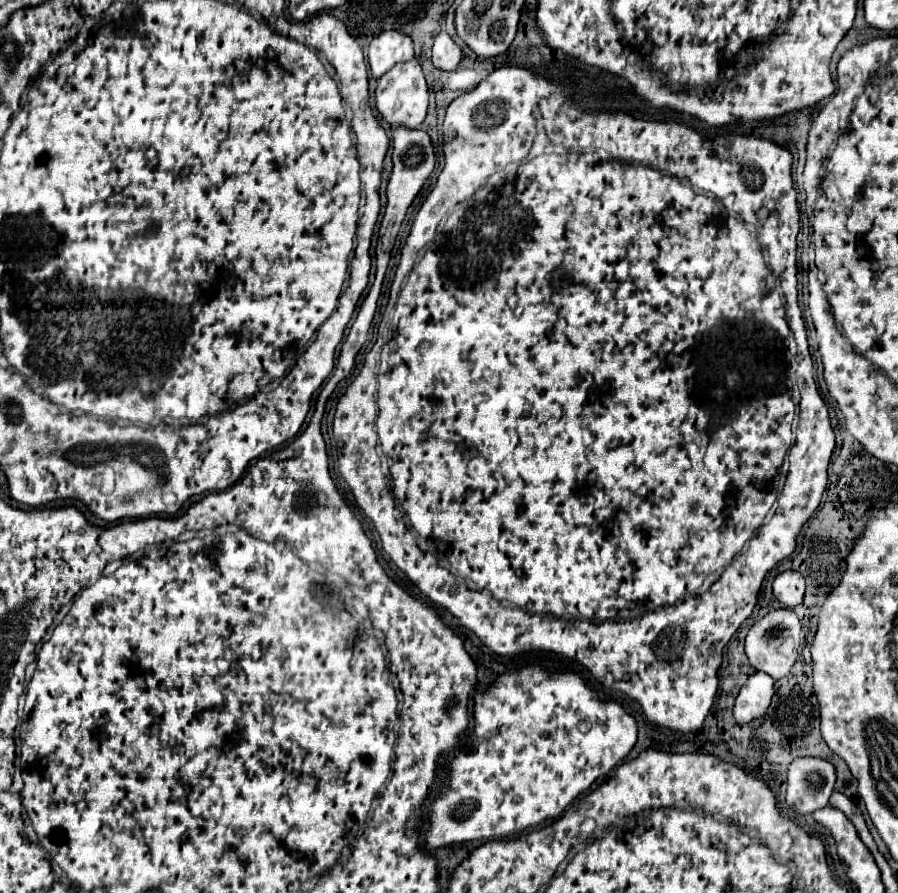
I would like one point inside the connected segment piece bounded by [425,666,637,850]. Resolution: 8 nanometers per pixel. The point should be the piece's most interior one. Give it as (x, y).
(539, 741)

